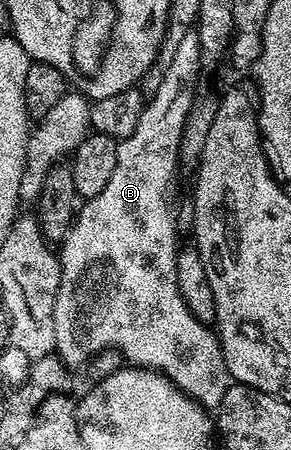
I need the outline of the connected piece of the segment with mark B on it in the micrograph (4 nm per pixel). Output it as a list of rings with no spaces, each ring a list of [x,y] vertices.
[[[191,29],[180,37],[180,45],[176,45],[176,53],[172,53],[172,61],[168,64],[168,70],[162,75],[160,89],[156,89],[156,93],[151,99],[145,100],[145,107],[140,113],[136,129],[133,130],[130,137],[119,142],[118,152],[116,153],[116,170],[112,173],[108,185],[104,185],[104,189],[100,189],[100,193],[96,193],[96,197],[85,200],[79,206],[74,222],[70,224],[70,232],[66,234],[65,239],[60,244],[62,272],[60,273],[60,285],[58,286],[56,305],[54,306],[54,328],[56,329],[54,351],[58,358],[66,364],[67,368],[74,369],[74,367],[84,366],[85,363],[87,366],[100,351],[116,350],[122,354],[123,360],[127,364],[146,367],[149,371],[158,371],[165,379],[173,381],[185,395],[192,397],[200,406],[207,409],[217,409],[224,397],[226,388],[230,386],[232,380],[226,368],[224,353],[215,328],[200,322],[190,312],[188,305],[184,305],[184,297],[180,297],[180,289],[176,285],[176,261],[178,260],[180,244],[178,244],[178,231],[174,228],[174,211],[170,208],[170,186],[174,183],[174,174],[179,174],[180,171],[178,161],[180,137],[184,133],[184,121],[188,121],[188,109],[192,107],[192,101],[200,86],[198,75],[201,76],[202,74],[200,41],[198,40],[197,30]]]

